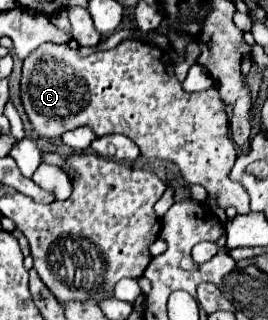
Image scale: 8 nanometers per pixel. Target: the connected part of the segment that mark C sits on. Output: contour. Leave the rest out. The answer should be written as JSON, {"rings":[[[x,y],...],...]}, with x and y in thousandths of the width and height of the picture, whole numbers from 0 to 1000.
{"rings":[[[463,122],[425,153],[351,159],[343,172],[306,178],[261,141],[164,134],[90,184],[75,278],[82,328],[142,422],[224,428],[254,403],[306,391],[328,391],[351,416],[470,422],[515,453],[530,491],[642,503],[672,522],[701,578],[746,572],[776,603],[813,609],[828,653],[881,647],[888,666],[933,666],[925,597],[858,559],[858,528],[881,503],[881,466],[851,422],[851,366],[821,291],[806,278],[687,291],[672,253],[649,234],[642,172],[627,159],[507,122]]]}

